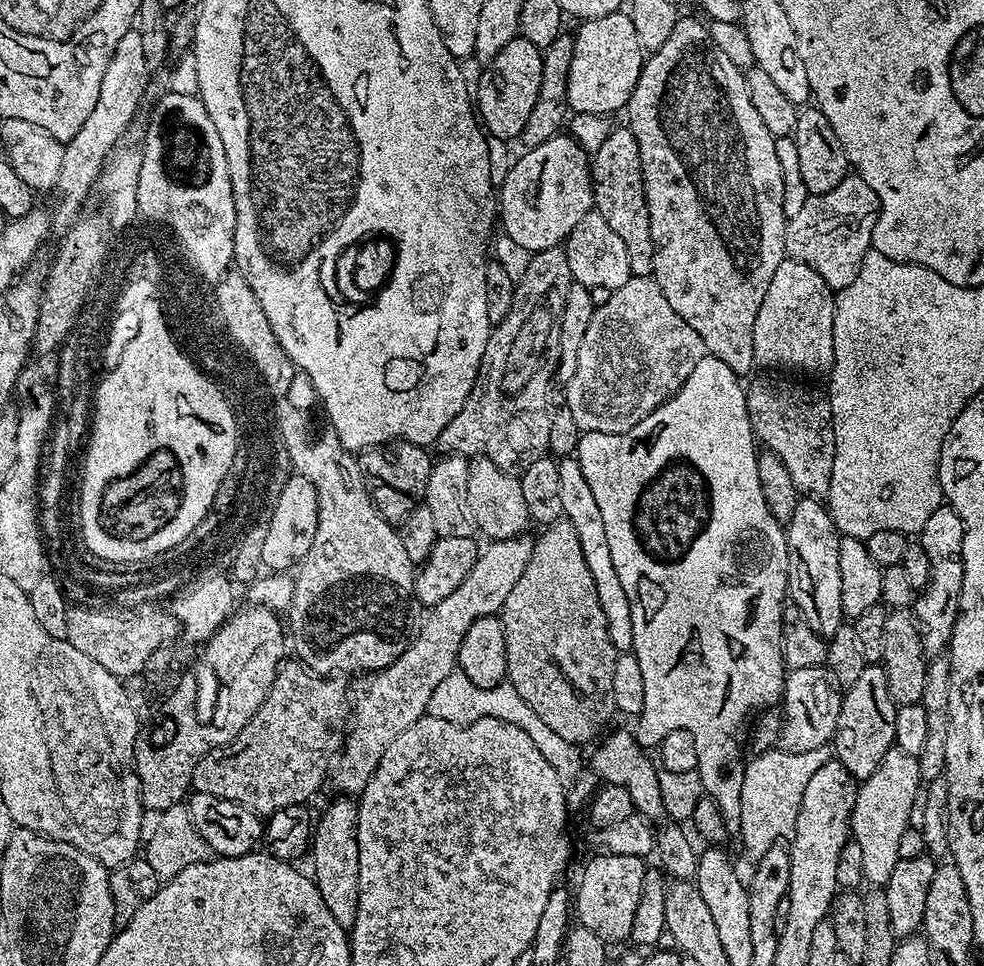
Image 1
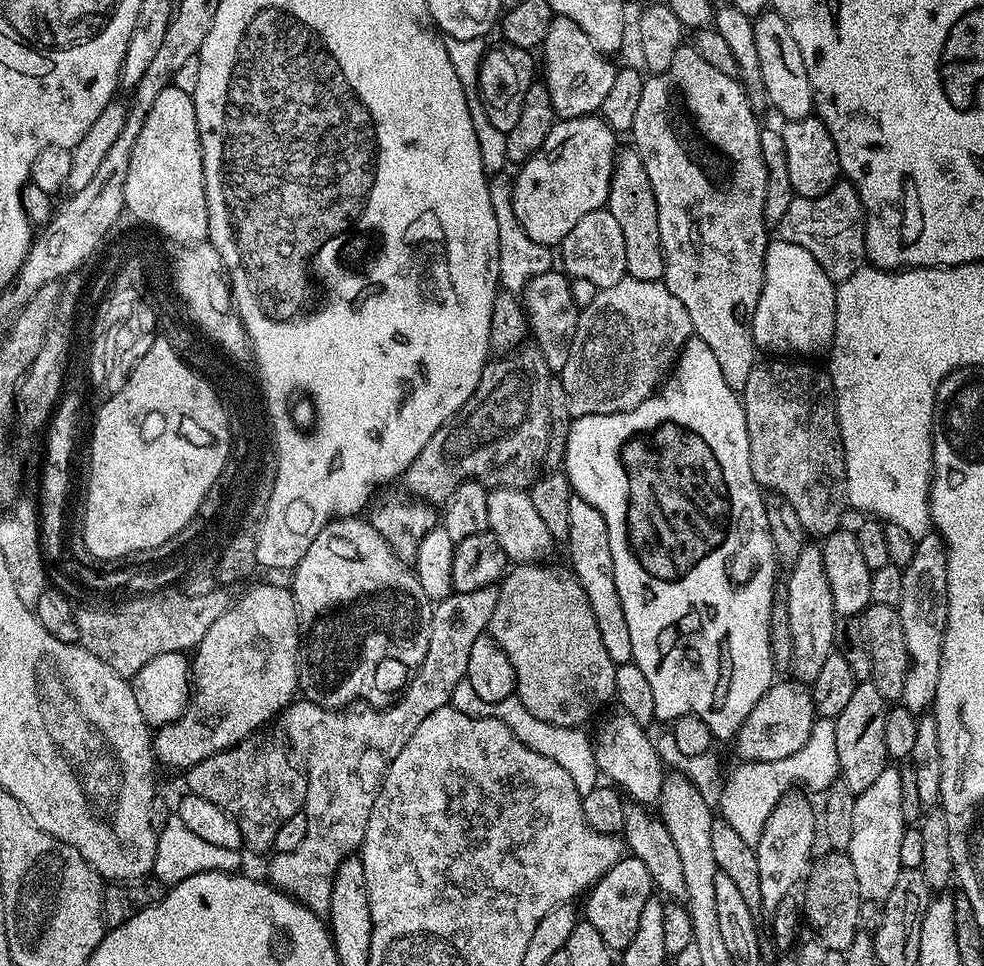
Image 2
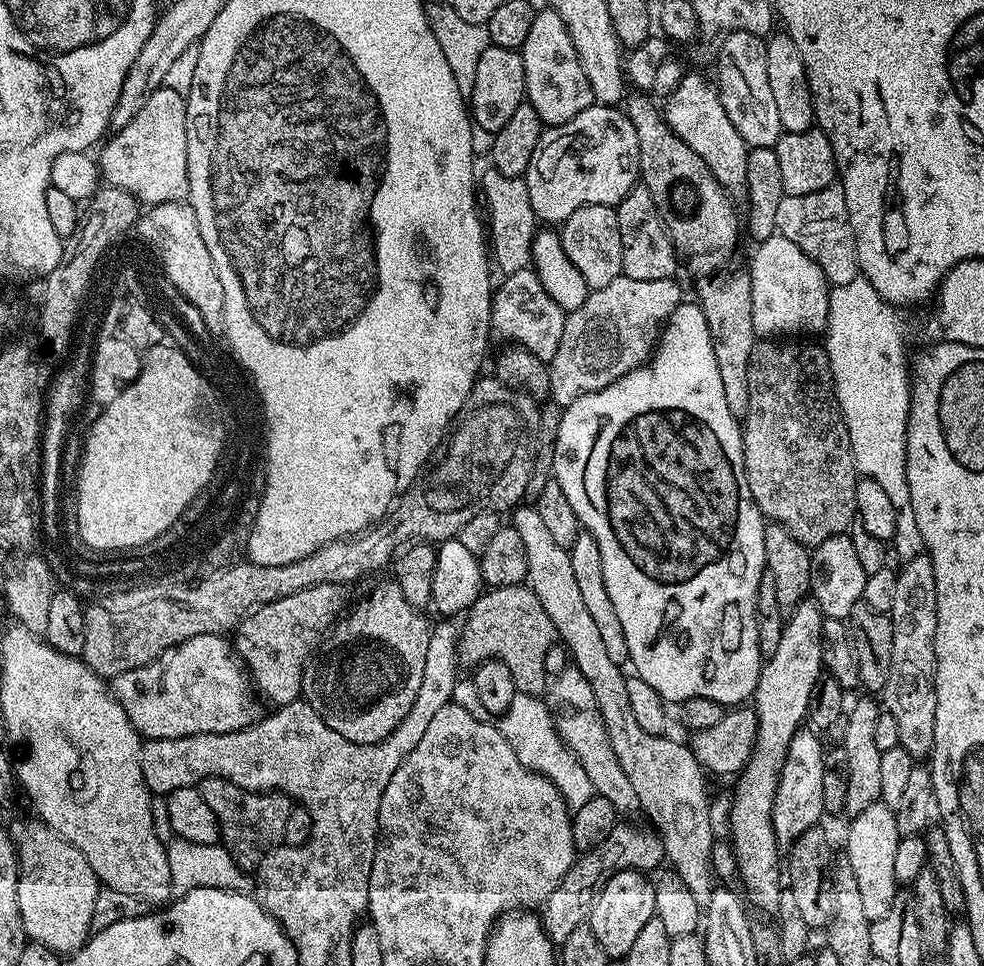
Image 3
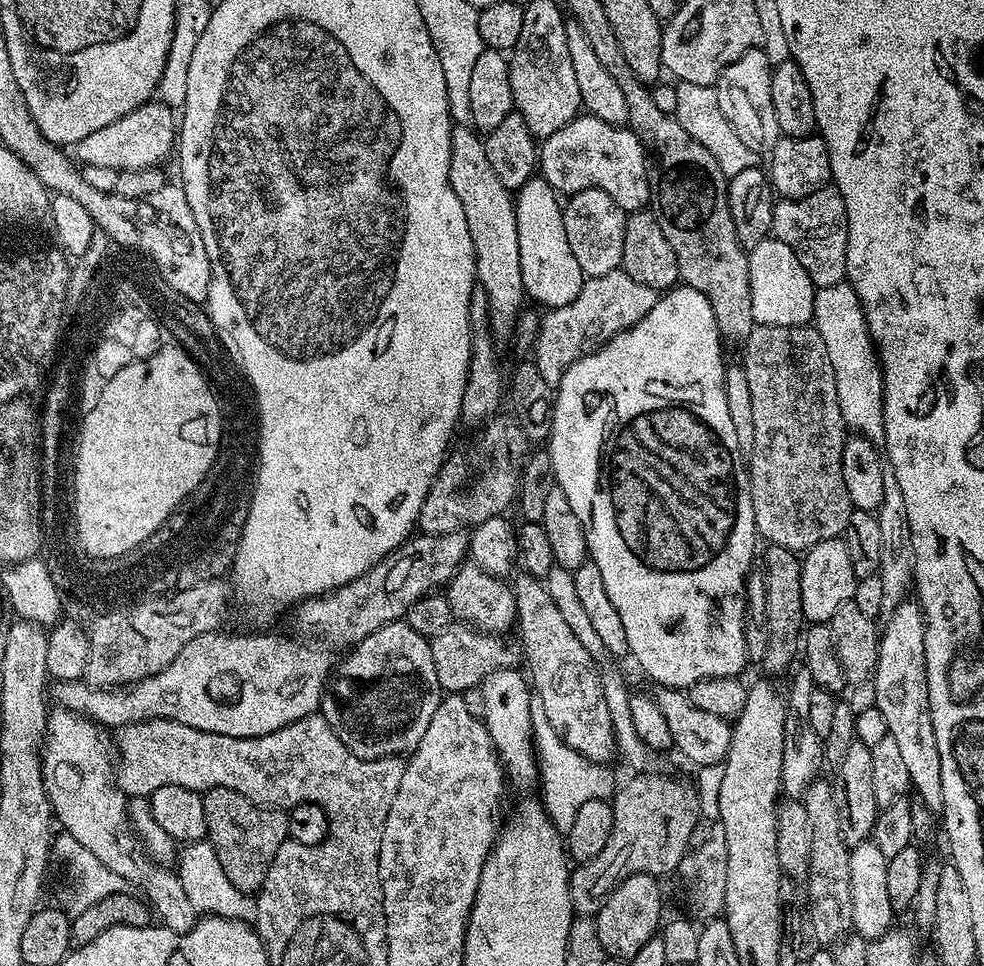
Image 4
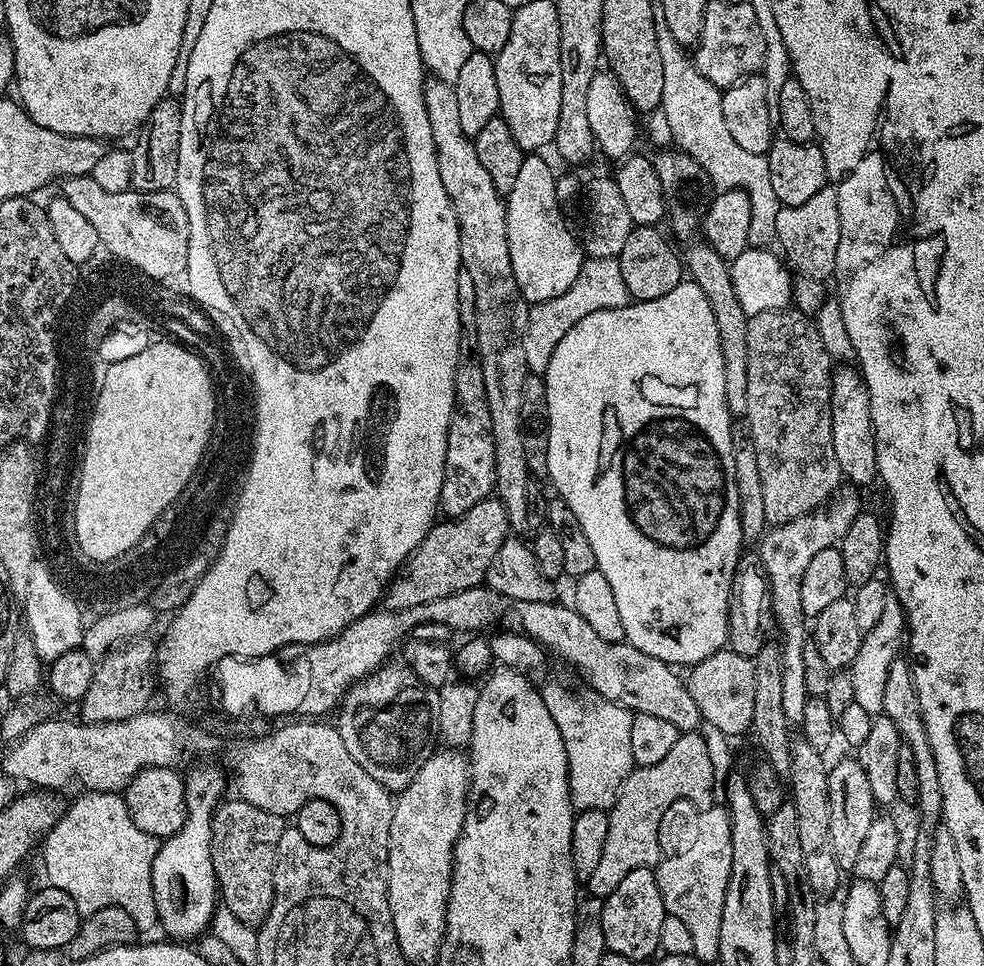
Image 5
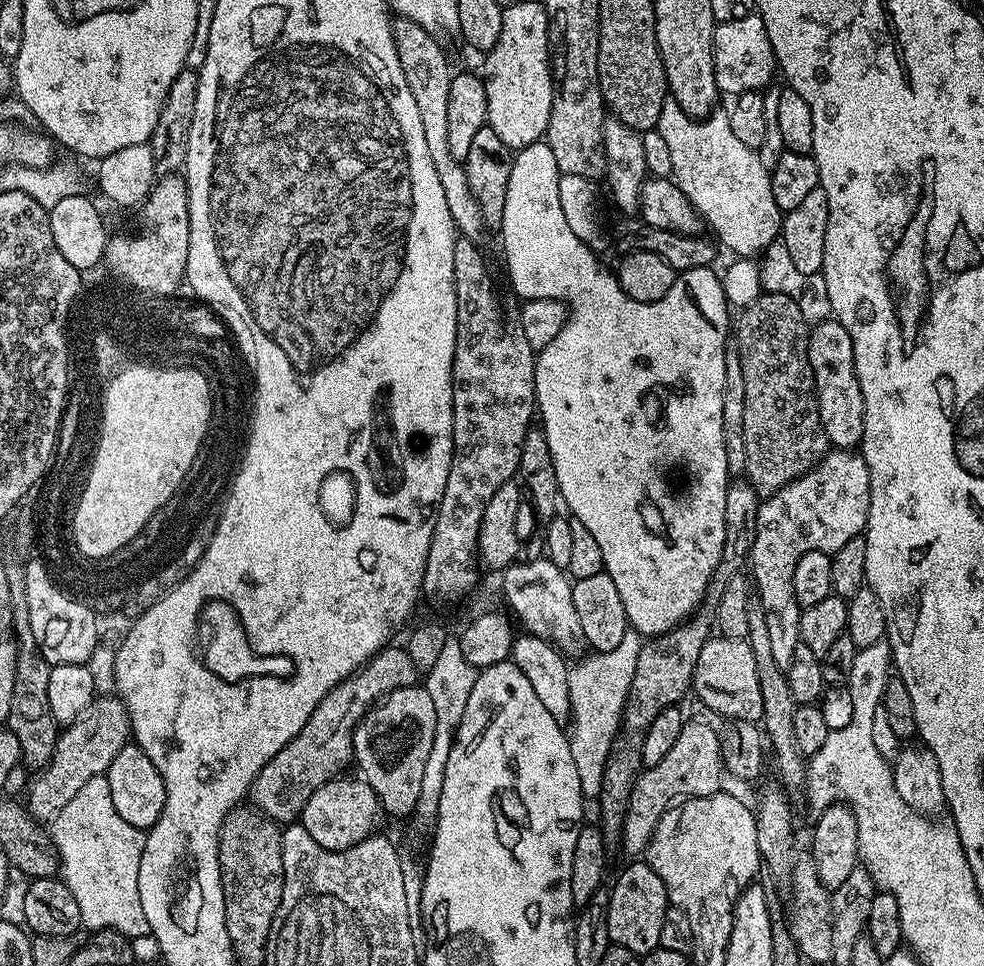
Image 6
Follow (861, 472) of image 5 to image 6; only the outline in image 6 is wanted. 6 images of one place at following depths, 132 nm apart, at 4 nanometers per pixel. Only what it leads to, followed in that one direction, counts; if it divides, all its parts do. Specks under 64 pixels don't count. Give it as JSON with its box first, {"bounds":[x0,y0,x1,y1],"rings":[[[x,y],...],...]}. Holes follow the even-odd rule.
{"bounds":[808,318,864,450],"rings":[[[835,318],[813,323],[808,333],[808,357],[816,383],[820,421],[829,445],[836,450],[855,449],[864,433],[864,403],[854,370],[854,342],[846,326]]]}

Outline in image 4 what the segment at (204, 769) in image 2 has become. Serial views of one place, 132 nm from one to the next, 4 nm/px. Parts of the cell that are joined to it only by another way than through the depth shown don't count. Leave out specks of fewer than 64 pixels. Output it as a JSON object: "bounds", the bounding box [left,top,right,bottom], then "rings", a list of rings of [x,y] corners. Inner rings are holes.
{"bounds":[203,788,288,894],"rings":[[[210,788],[203,793],[203,798],[208,827],[206,840],[218,854],[223,873],[238,890],[249,894],[259,893],[278,846],[288,839],[287,811],[256,804],[229,788]]]}

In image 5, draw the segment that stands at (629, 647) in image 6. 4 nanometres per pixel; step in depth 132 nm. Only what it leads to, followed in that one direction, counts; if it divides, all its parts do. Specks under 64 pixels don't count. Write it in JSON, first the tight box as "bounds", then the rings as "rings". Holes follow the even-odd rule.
{"bounds":[542,684,634,812],"rings":[[[547,684],[543,685],[542,695],[566,746],[573,809],[576,812],[607,810],[618,798],[624,779],[634,767],[630,754],[630,726],[634,714],[598,695],[572,696],[571,690],[560,684]]]}

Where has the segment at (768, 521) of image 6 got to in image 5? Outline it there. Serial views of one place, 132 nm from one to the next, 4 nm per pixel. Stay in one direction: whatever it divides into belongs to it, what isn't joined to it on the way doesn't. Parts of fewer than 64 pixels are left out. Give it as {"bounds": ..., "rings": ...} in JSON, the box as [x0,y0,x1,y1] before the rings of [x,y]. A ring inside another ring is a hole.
{"bounds":[758,492,862,726],"rings":[[[842,492],[829,499],[823,510],[808,512],[802,518],[769,527],[758,544],[758,555],[764,563],[764,575],[768,578],[770,616],[771,619],[772,616],[776,619],[776,628],[780,631],[778,640],[782,654],[782,714],[786,714],[789,725],[792,726],[798,726],[802,722],[802,710],[809,698],[806,674],[803,673],[802,646],[810,638],[810,624],[802,610],[802,574],[806,574],[806,565],[814,559],[818,550],[839,545],[850,522],[854,522],[854,518],[862,511],[862,504],[854,493]]]}

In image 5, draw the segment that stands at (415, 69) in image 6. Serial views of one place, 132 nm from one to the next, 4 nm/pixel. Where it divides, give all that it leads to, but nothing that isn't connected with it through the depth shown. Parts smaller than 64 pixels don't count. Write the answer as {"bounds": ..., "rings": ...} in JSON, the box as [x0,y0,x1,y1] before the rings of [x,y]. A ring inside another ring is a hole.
{"bounds":[424,78,530,529],"rings":[[[435,78],[424,82],[424,119],[430,122],[432,150],[438,162],[440,184],[446,186],[448,203],[456,215],[458,233],[458,260],[462,270],[470,274],[474,282],[474,328],[476,330],[475,355],[480,361],[482,382],[486,390],[486,406],[490,406],[490,426],[494,434],[494,474],[495,499],[506,506],[509,529],[526,529],[526,486],[530,483],[530,473],[526,466],[526,449],[522,446],[524,419],[522,418],[522,385],[530,375],[526,366],[526,354],[522,350],[522,334],[526,334],[526,318],[530,302],[518,290],[514,278],[514,266],[510,266],[510,242],[508,241],[508,210],[505,197],[494,186],[478,159],[473,137],[462,134],[462,121],[458,114],[458,94],[455,87]]]}

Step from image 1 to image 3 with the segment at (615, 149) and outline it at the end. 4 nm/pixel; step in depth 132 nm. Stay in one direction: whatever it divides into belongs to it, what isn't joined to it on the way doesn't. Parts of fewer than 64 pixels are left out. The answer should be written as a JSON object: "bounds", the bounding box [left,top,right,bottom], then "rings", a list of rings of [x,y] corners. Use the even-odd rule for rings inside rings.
{"bounds":[615,186,678,282],"rings":[[[643,186],[632,188],[630,194],[626,194],[626,198],[622,198],[622,202],[615,205],[615,210],[620,233],[622,234],[623,275],[634,278],[638,282],[658,282],[659,280],[673,279],[677,275],[675,272],[678,253],[676,247],[672,245],[668,228],[665,226],[662,217],[660,217],[658,206],[654,206],[654,194],[650,194],[650,190]]]}

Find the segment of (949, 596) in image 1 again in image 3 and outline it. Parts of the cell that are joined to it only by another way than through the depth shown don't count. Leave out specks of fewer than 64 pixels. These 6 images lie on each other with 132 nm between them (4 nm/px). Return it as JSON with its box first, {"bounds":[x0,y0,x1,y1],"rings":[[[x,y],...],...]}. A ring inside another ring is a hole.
{"bounds":[882,554,936,758],"rings":[[[921,554],[913,560],[903,561],[902,567],[896,573],[898,586],[890,613],[894,626],[894,651],[890,653],[890,678],[886,678],[886,686],[882,693],[882,708],[883,711],[894,714],[894,719],[898,721],[900,746],[904,747],[913,758],[924,758],[931,753],[934,746],[936,713],[934,562],[931,556]]]}

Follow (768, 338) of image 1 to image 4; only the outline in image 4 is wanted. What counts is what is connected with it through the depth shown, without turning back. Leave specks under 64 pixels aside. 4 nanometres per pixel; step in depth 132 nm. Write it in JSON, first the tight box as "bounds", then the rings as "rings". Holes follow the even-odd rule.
{"bounds":[748,238,816,326],"rings":[[[769,238],[758,242],[748,252],[750,266],[750,310],[754,310],[757,324],[766,326],[805,326],[814,314],[816,289],[810,282],[810,274],[798,262],[794,250],[786,242]]]}

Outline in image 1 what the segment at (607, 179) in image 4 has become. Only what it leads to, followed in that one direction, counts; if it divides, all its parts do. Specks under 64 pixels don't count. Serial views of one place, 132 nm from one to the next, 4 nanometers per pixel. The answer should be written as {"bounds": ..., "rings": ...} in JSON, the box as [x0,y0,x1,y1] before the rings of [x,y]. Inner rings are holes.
{"bounds":[498,134,593,253],"rings":[[[561,134],[550,138],[546,142],[542,142],[542,146],[537,148],[529,148],[523,153],[525,156],[509,170],[504,176],[504,181],[500,184],[500,204],[498,200],[498,216],[500,212],[500,224],[502,232],[508,235],[514,241],[518,242],[519,246],[524,246],[530,253],[541,252],[547,248],[558,248],[567,240],[568,235],[574,230],[574,226],[578,226],[578,222],[582,222],[582,218],[586,218],[588,212],[593,211],[592,203],[592,169],[590,167],[589,153],[584,151],[583,146],[572,139],[571,135]]]}

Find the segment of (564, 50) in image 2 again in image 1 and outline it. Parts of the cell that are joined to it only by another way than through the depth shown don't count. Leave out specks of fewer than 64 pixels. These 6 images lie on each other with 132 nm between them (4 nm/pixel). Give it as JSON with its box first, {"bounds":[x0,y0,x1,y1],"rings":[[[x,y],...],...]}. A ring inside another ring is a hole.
{"bounds":[568,10,646,114],"rings":[[[621,10],[611,12],[605,16],[595,16],[592,20],[585,20],[579,25],[580,29],[572,36],[573,50],[570,58],[570,72],[568,74],[568,106],[573,113],[585,112],[586,114],[613,114],[619,110],[627,109],[628,99],[632,97],[634,86],[644,68],[646,52],[641,48],[638,33],[634,30],[634,22],[629,13]]]}

